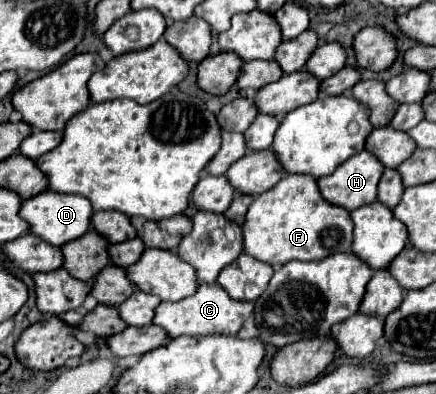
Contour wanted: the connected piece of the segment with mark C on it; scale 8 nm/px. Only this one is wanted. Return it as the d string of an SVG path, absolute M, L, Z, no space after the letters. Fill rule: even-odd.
M199 283L195 295L185 297L175 303L159 303L155 309L153 325L159 325L167 331L167 337L191 335L191 337L205 337L205 335L237 335L243 321L253 313L253 301L235 301L231 299L219 285Z

